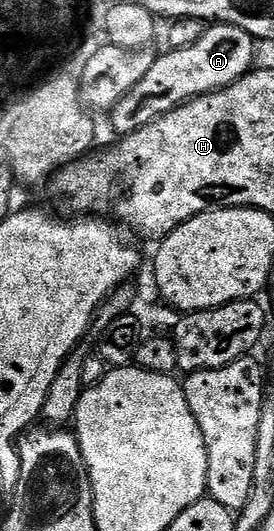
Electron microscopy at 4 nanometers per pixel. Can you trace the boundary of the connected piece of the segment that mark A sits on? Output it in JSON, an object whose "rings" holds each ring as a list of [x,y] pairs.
{"rings":[[[213,24],[206,29],[203,36],[199,36],[199,40],[195,40],[195,44],[187,48],[169,50],[162,58],[161,55],[154,57],[147,76],[143,76],[143,80],[139,80],[139,84],[135,84],[135,88],[131,88],[131,92],[127,92],[127,96],[123,96],[121,103],[111,111],[113,126],[118,130],[118,135],[134,134],[139,128],[159,120],[175,107],[182,106],[184,102],[190,102],[192,98],[201,98],[204,94],[213,94],[216,90],[235,84],[244,74],[254,69],[253,46],[255,46],[255,39],[247,32],[243,32],[243,28]]]}

